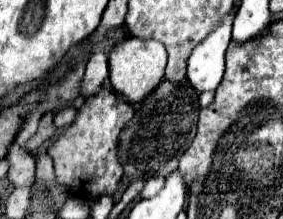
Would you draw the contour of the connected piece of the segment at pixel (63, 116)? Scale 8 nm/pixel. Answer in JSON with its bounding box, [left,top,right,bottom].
[53,107,77,131]

